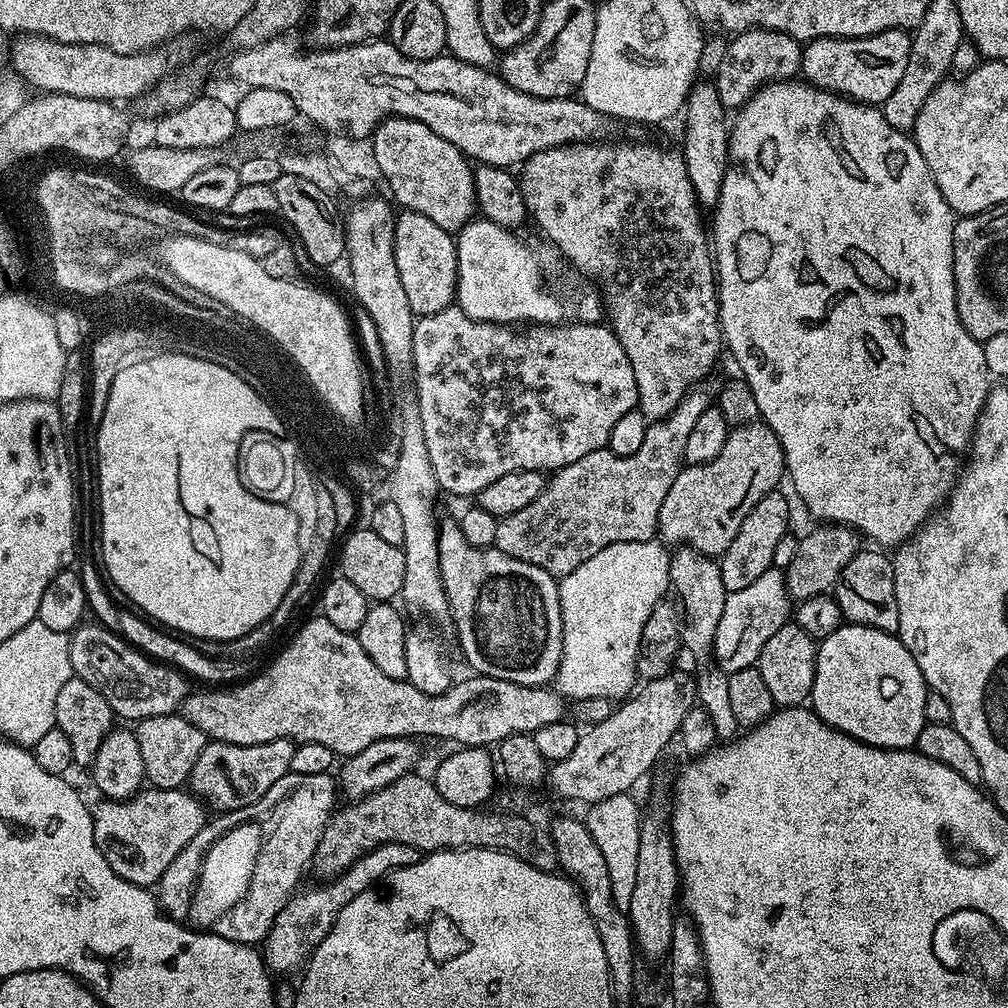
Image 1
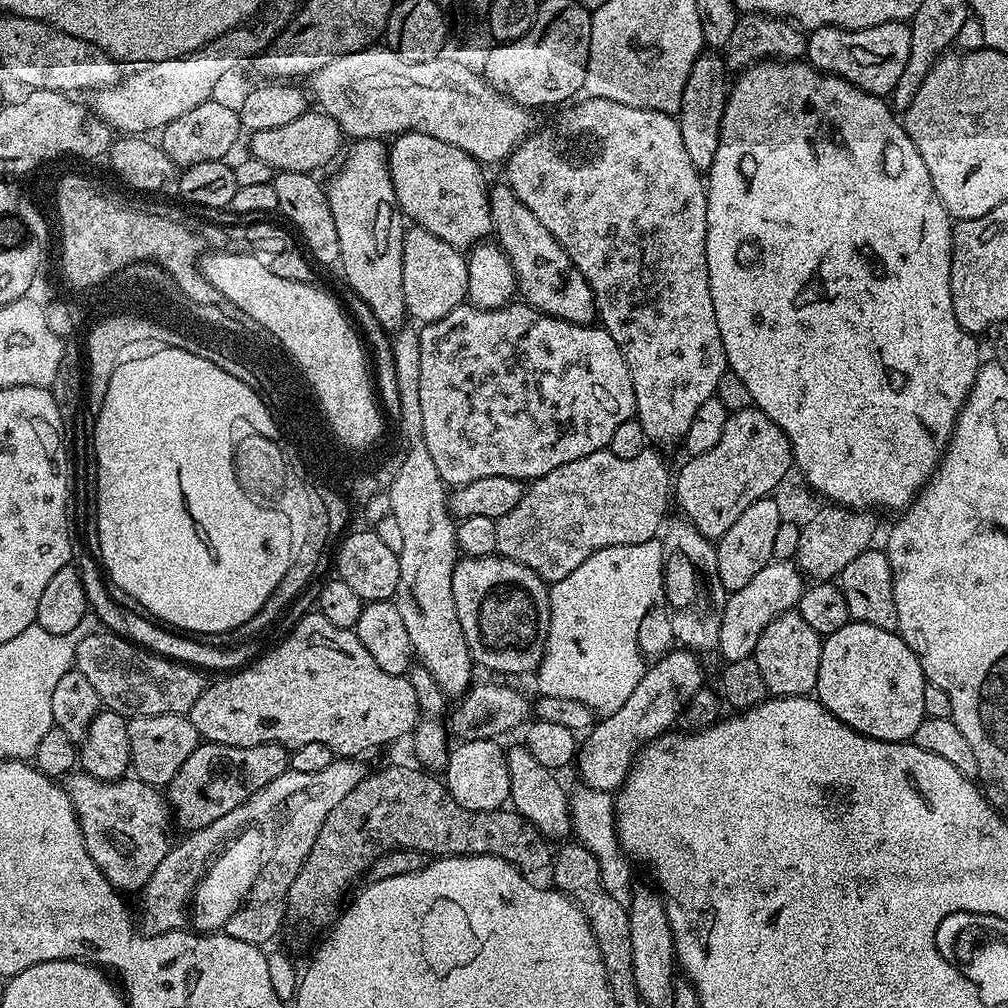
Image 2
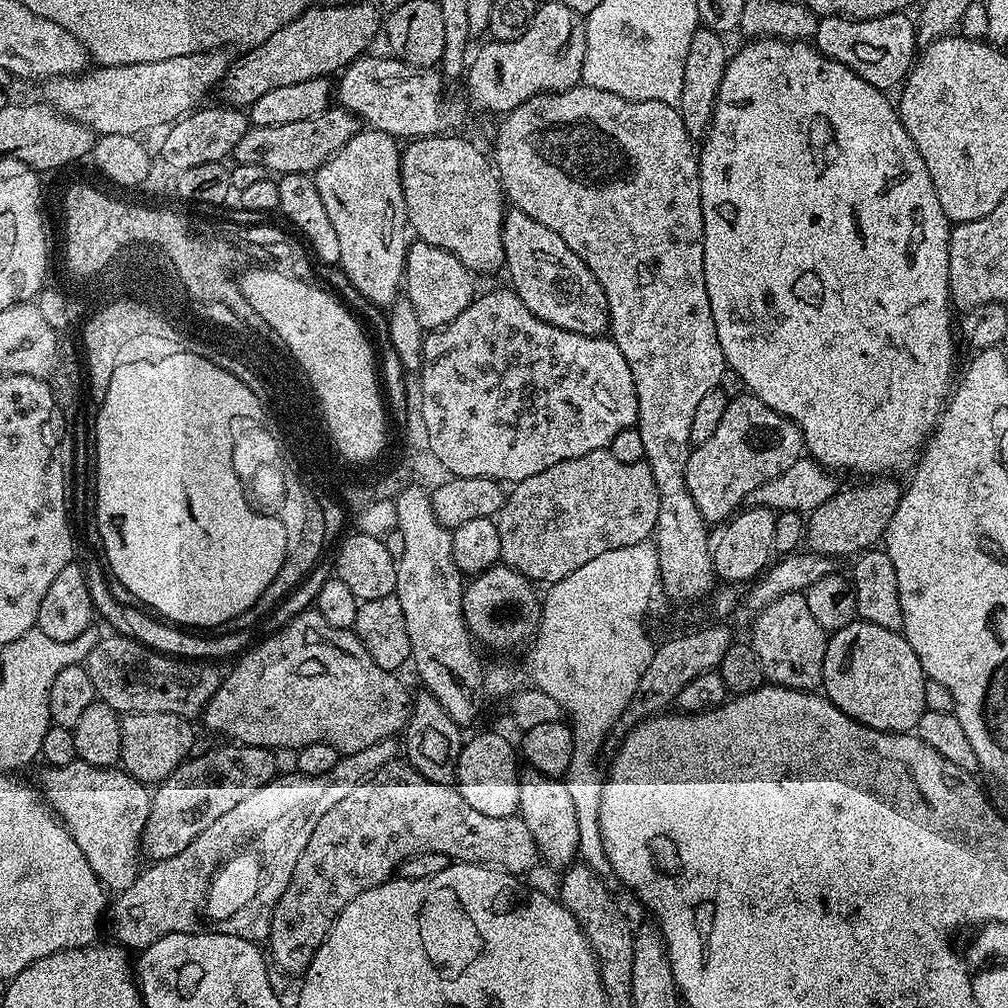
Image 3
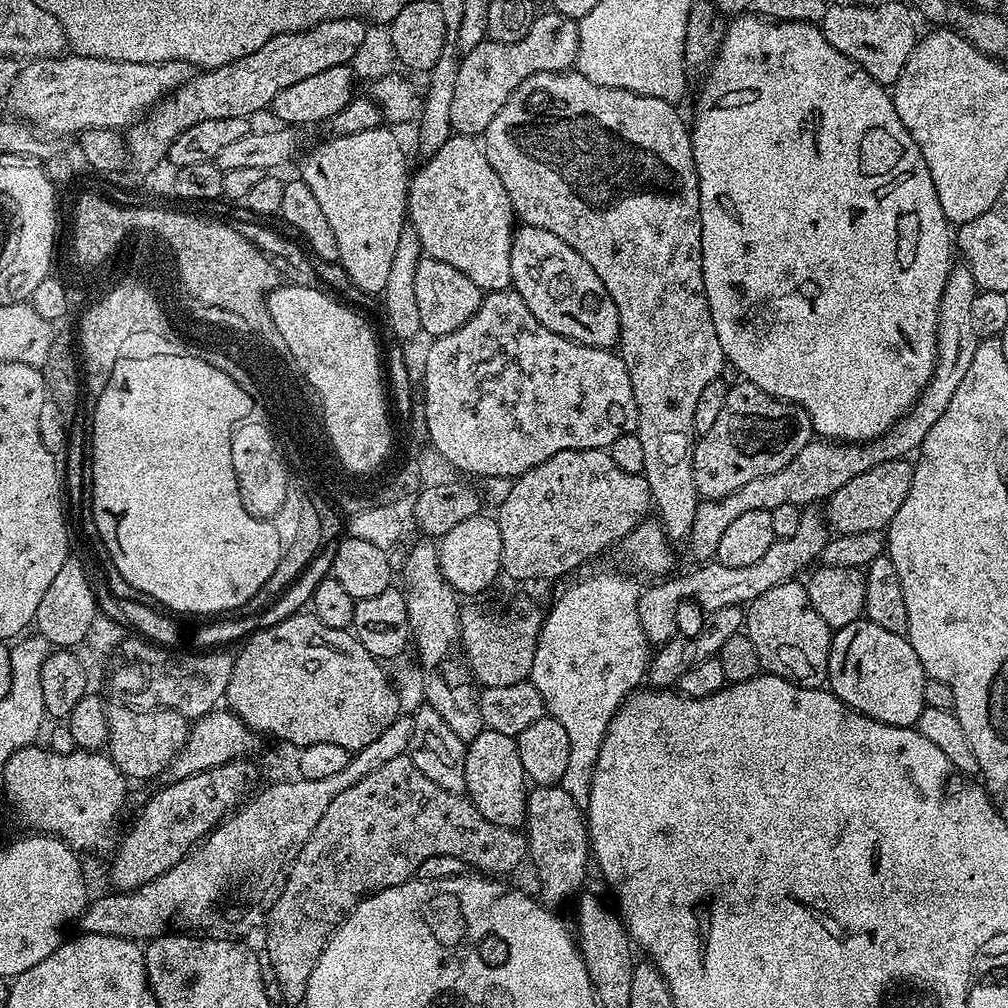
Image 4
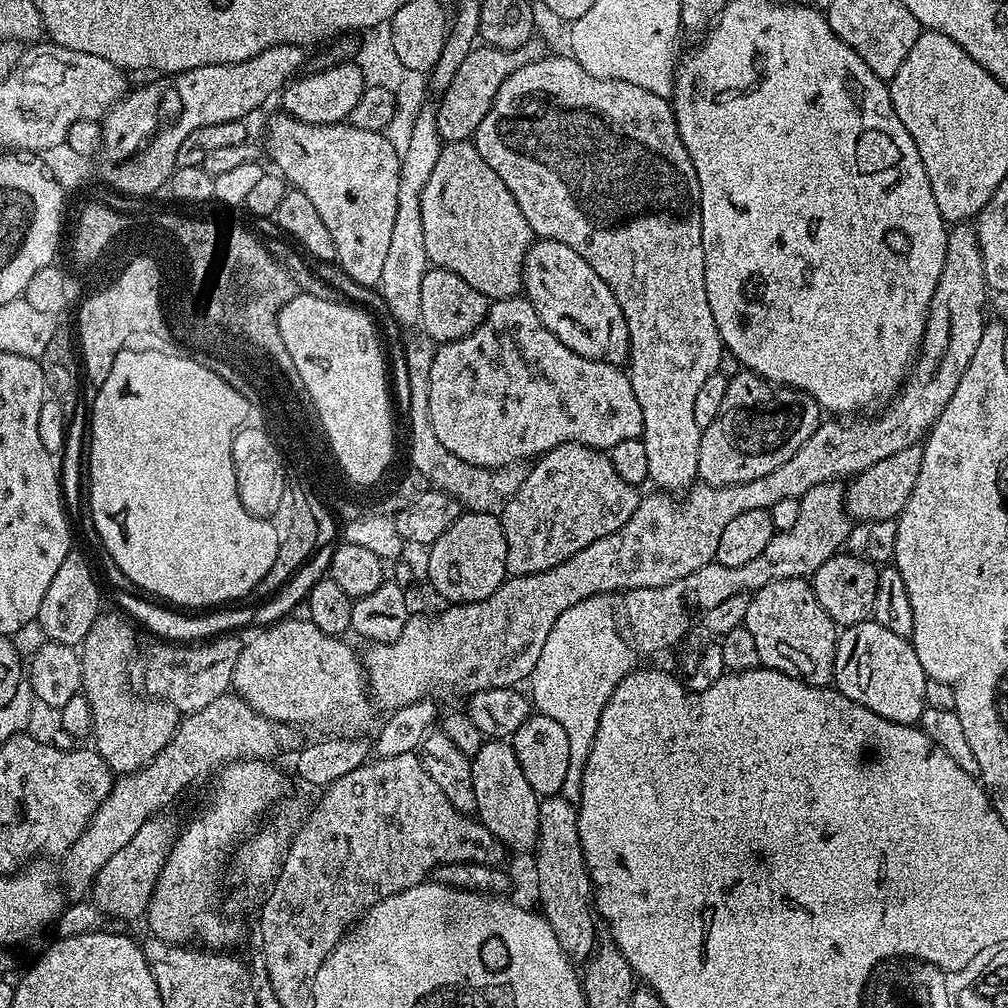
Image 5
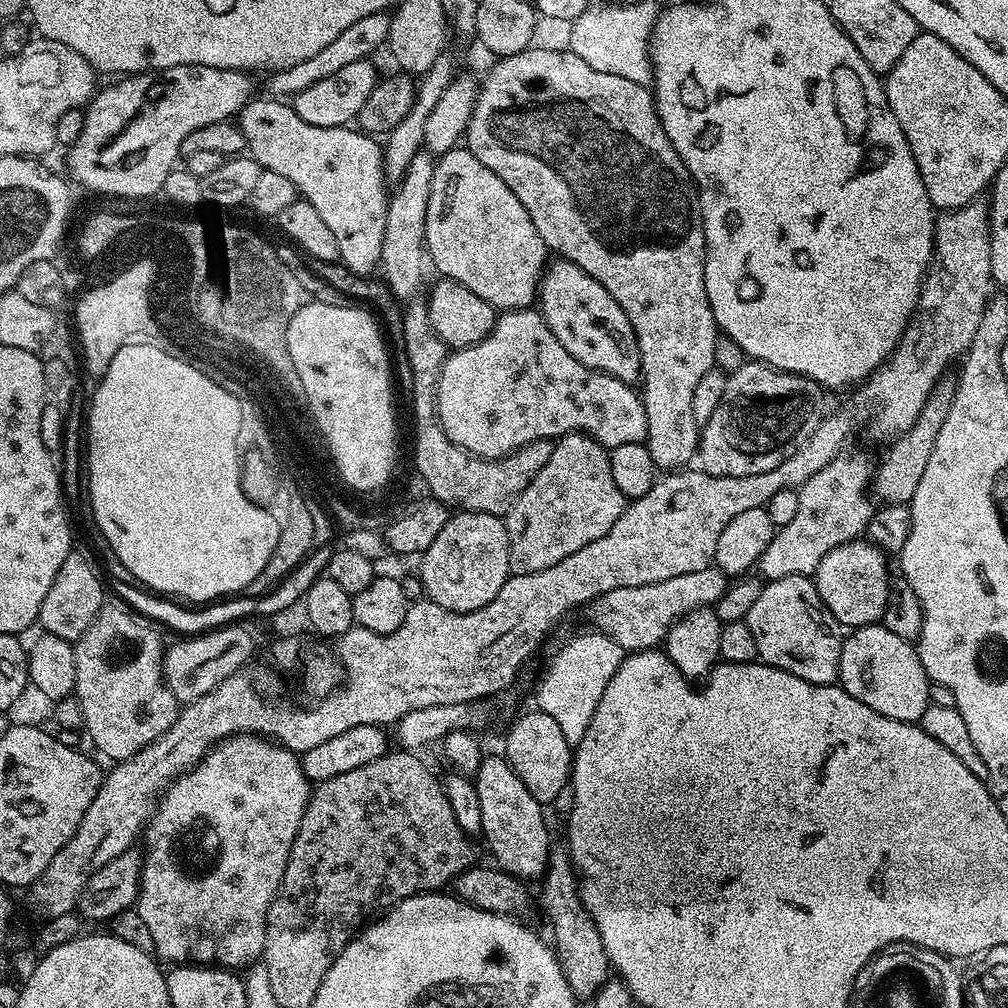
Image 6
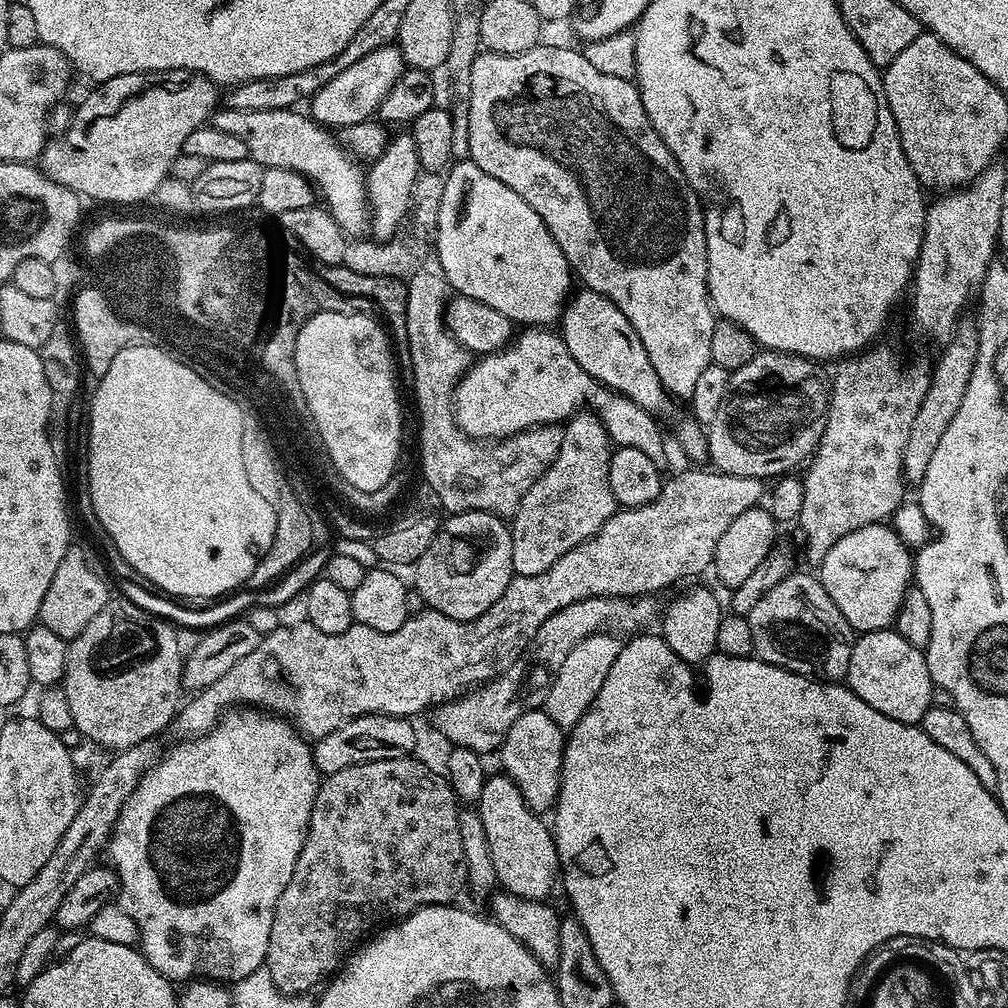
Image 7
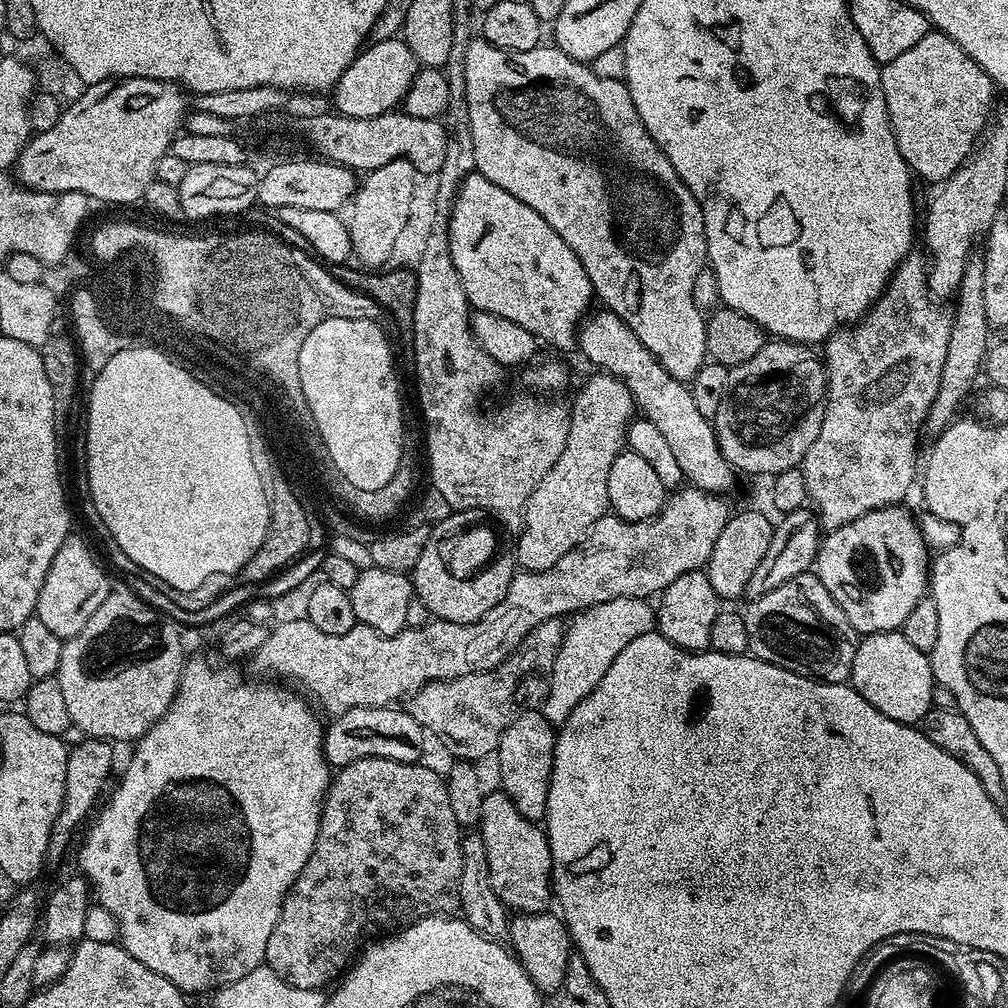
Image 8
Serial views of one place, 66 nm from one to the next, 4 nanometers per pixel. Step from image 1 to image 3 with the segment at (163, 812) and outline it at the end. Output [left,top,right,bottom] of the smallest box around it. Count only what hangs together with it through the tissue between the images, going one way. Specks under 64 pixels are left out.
[42,759,152,893]

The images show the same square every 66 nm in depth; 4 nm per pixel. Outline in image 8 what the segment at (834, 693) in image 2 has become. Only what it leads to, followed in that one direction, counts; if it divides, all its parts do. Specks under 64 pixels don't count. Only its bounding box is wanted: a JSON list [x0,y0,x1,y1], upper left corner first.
[850,631,933,726]

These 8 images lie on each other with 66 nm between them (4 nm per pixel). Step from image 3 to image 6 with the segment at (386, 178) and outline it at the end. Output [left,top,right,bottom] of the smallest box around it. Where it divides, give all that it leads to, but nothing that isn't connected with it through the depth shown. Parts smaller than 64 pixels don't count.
[238,98,390,276]

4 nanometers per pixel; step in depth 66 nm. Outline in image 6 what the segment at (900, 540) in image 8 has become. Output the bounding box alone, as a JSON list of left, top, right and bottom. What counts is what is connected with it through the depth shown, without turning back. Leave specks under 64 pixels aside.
[814,538,890,629]

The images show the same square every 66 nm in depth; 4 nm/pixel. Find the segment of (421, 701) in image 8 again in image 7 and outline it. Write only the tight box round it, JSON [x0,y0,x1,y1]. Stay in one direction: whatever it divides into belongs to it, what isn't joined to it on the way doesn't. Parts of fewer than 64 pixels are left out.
[430,596,656,754]

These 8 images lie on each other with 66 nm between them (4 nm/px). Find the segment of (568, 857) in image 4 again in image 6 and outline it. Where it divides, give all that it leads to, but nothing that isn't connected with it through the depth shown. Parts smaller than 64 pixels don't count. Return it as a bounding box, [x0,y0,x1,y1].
[538,851,610,1001]

